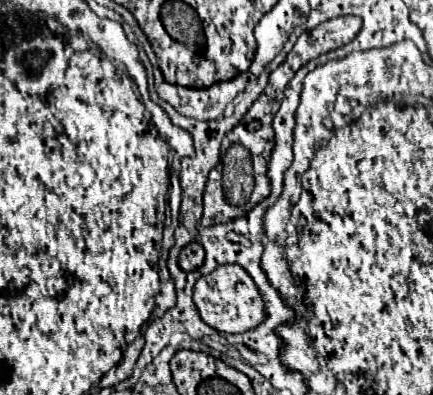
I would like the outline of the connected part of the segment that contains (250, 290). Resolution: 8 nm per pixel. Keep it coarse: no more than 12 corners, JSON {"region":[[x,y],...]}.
{"region":[[217,266],[195,284],[193,302],[219,332],[247,332],[265,320],[253,278]]}

